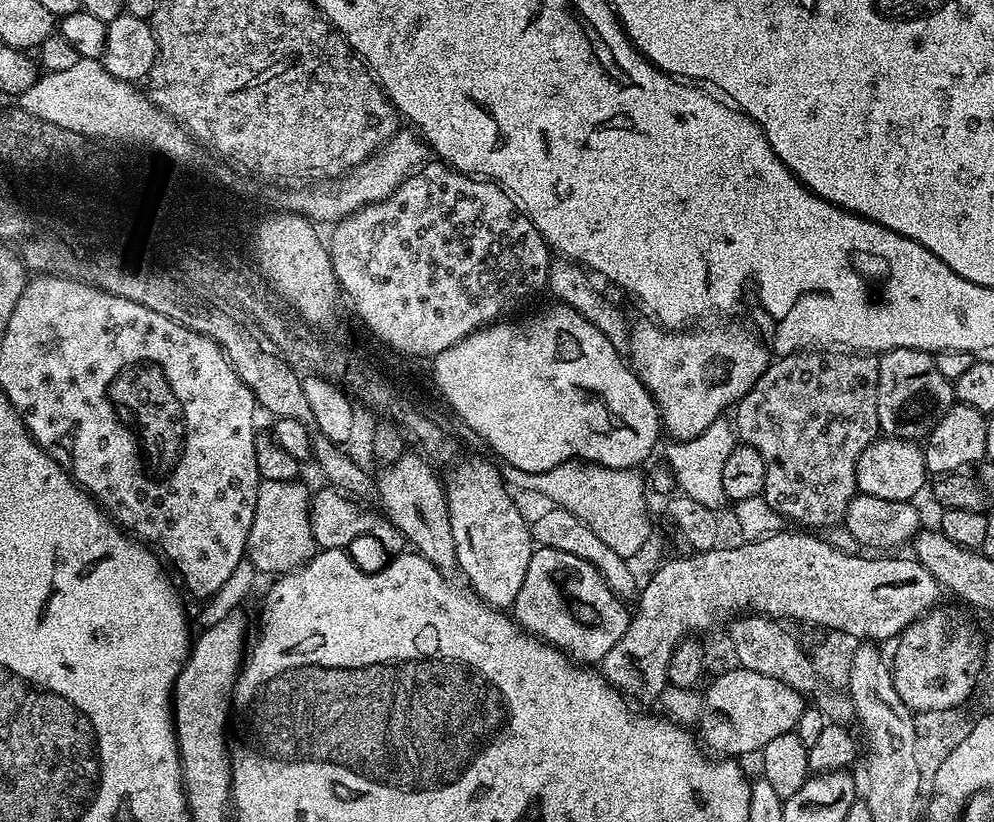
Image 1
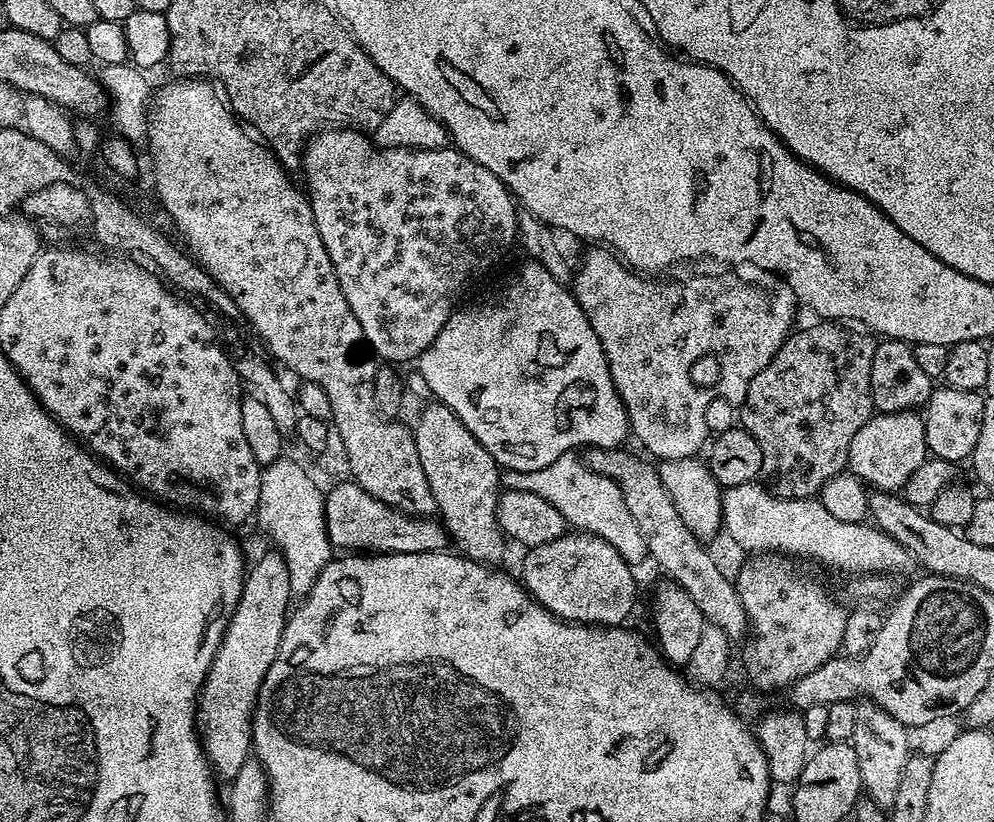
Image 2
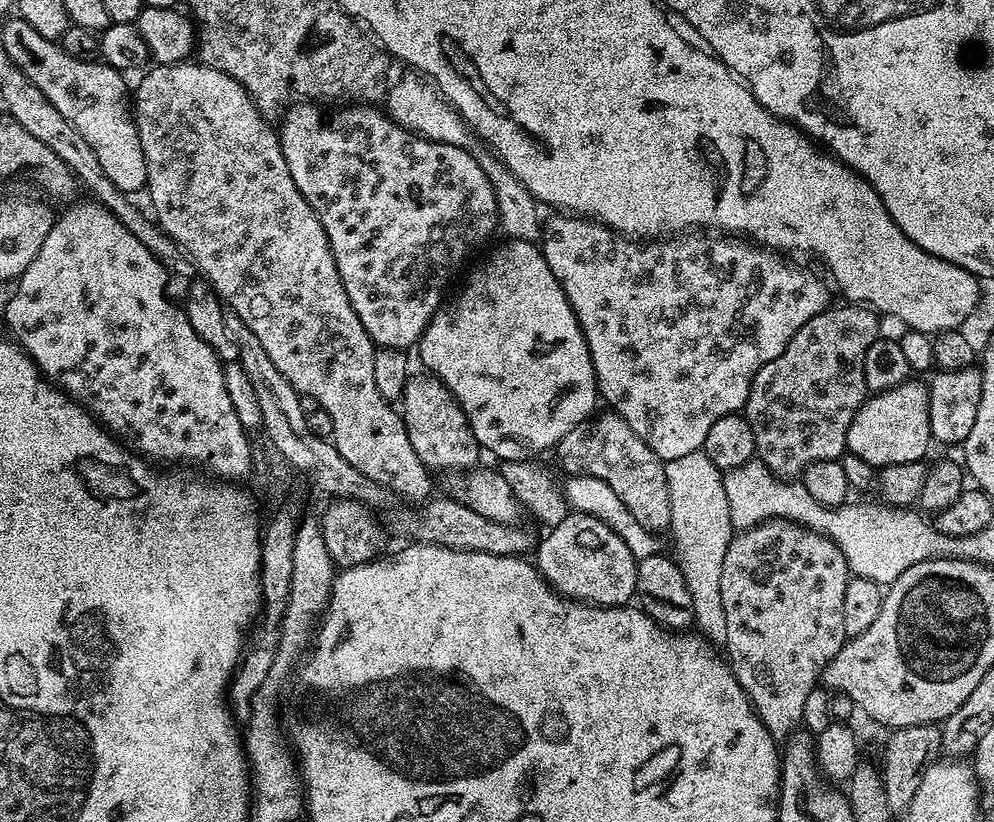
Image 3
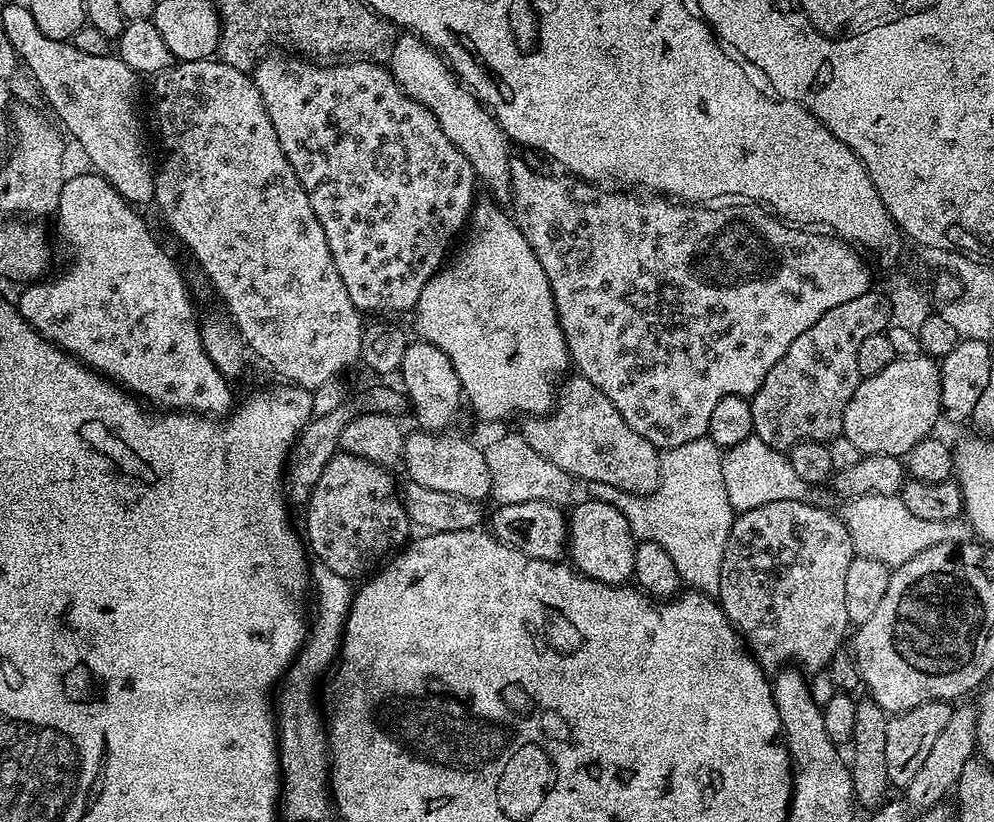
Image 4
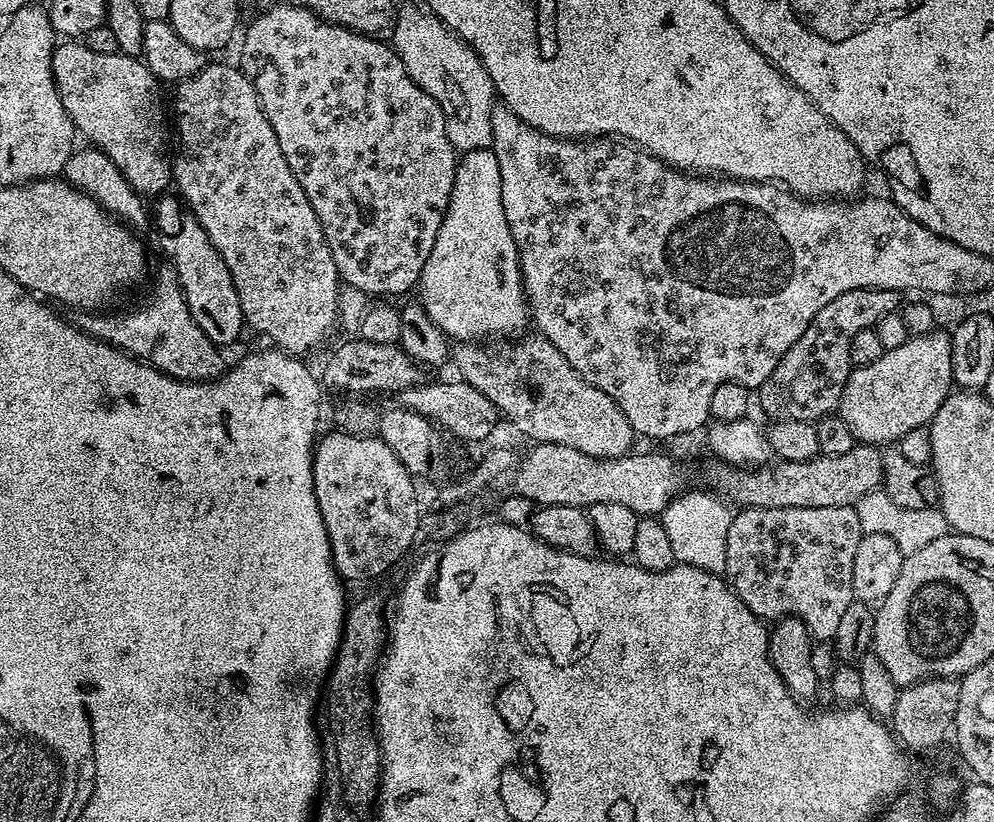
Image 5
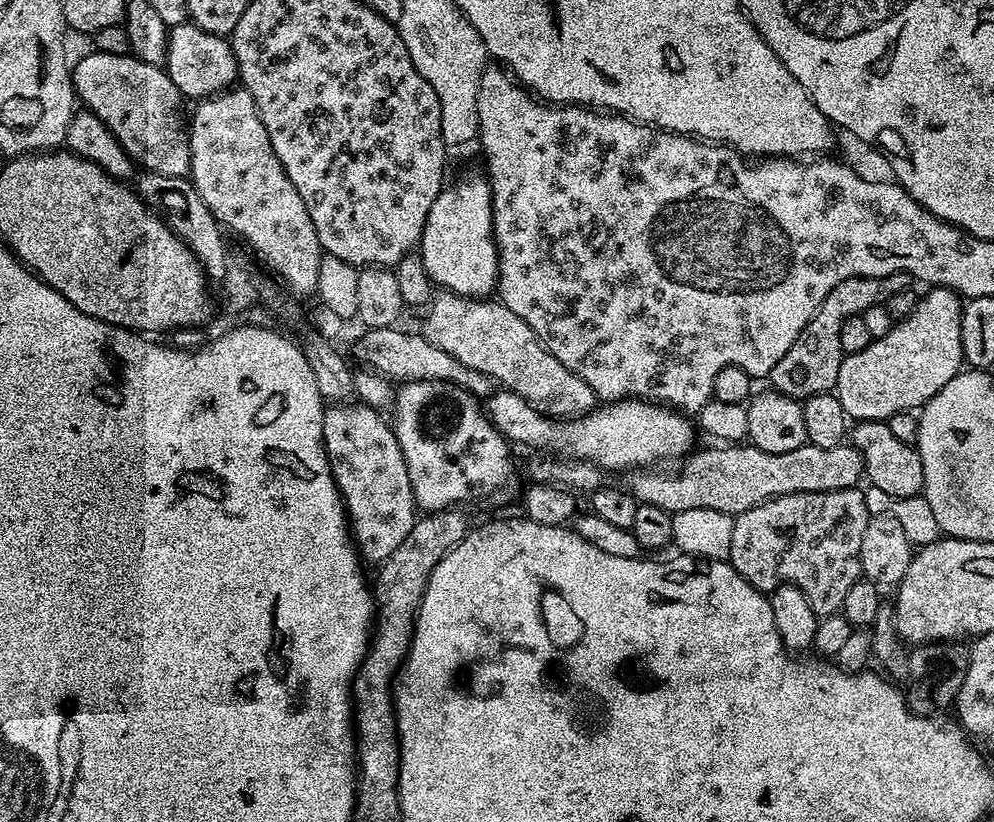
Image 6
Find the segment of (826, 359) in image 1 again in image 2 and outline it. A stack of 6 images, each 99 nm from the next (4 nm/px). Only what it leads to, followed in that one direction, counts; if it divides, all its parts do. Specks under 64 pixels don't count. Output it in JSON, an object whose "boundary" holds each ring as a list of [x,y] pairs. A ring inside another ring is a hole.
{"boundary":[[[840,322],[815,323],[801,332],[793,331],[784,339],[784,345],[778,354],[774,354],[770,366],[758,370],[754,382],[750,382],[750,390],[746,390],[743,404],[738,408],[739,423],[762,450],[762,476],[768,491],[791,500],[815,497],[828,480],[847,469],[850,442],[854,442],[854,434],[858,434],[858,430],[862,430],[874,415],[870,366],[874,363],[877,337]]]}

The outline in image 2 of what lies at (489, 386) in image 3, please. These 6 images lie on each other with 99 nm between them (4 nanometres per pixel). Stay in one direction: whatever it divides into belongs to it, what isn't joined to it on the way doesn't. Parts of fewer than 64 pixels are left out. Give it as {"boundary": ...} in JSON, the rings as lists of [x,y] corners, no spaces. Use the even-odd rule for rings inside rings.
{"boundary":[[[527,262],[520,268],[520,273],[497,294],[496,300],[488,300],[485,304],[472,304],[469,308],[457,307],[452,317],[442,326],[438,338],[430,342],[430,346],[420,355],[418,367],[424,384],[433,392],[439,403],[445,404],[479,440],[497,465],[504,470],[533,472],[542,470],[542,466],[550,466],[558,458],[575,453],[575,448],[620,448],[624,439],[629,439],[628,412],[624,408],[622,398],[614,386],[614,378],[610,374],[610,366],[606,354],[602,350],[602,342],[598,342],[598,334],[594,334],[594,326],[586,318],[582,306],[576,301],[575,295],[561,281],[546,270],[546,266],[535,262]]]}

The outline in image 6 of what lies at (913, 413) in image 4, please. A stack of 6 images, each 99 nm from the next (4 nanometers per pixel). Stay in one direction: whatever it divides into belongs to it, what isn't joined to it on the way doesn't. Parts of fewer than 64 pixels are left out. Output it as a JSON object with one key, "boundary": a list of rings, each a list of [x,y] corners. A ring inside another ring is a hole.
{"boundary":[[[929,287],[925,296],[917,299],[914,310],[904,320],[893,323],[892,328],[882,338],[873,340],[866,350],[847,353],[838,370],[838,382],[834,394],[838,402],[842,402],[842,410],[849,421],[883,420],[900,412],[912,412],[923,408],[924,403],[950,378],[954,378],[965,367],[962,350],[962,314],[964,305],[962,298],[953,289]]]}

